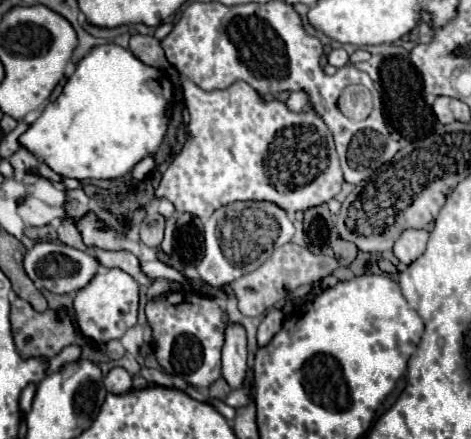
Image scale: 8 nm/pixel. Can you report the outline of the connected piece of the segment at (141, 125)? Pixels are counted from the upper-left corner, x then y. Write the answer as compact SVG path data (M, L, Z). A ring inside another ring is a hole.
M102 44L102 46L94 46L82 60L80 64L76 66L76 72L70 76L70 80L66 82L62 94L56 98L56 102L48 104L42 112L42 116L20 136L20 144L24 148L28 148L32 154L36 154L38 158L42 158L56 174L60 174L62 178L76 178L76 180L116 180L116 178L127 179L129 178L132 168L146 156L154 156L168 132L168 124L170 124L170 114L168 114L168 108L170 108L170 100L174 96L174 86L170 82L170 78L166 76L164 70L160 68L152 68L144 62L140 62L128 48L122 48L122 46L116 46L116 44Z

